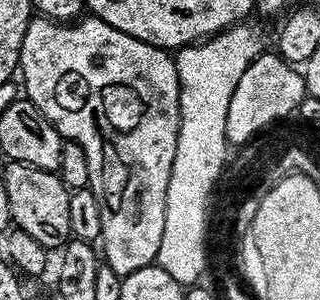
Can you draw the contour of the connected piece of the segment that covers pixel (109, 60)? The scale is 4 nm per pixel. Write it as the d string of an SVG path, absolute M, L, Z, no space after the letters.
M46 17L32 18L25 29L25 37L21 41L18 74L23 75L23 87L26 98L31 100L41 114L63 136L64 140L74 141L85 149L85 161L89 161L89 189L97 197L101 205L101 255L106 266L113 269L120 277L137 273L137 269L152 266L159 258L161 249L161 233L165 233L165 205L167 204L167 190L169 177L173 169L173 157L177 153L177 133L179 132L179 78L175 68L174 58L164 48L154 47L137 37L129 37L129 33L121 33L121 29L113 29L105 21L94 17L83 17L78 21L56 21Z

